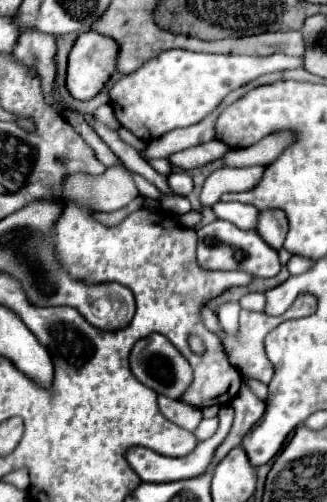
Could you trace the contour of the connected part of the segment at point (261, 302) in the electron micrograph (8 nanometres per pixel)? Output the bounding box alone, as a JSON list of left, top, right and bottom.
[239,292,266,312]

